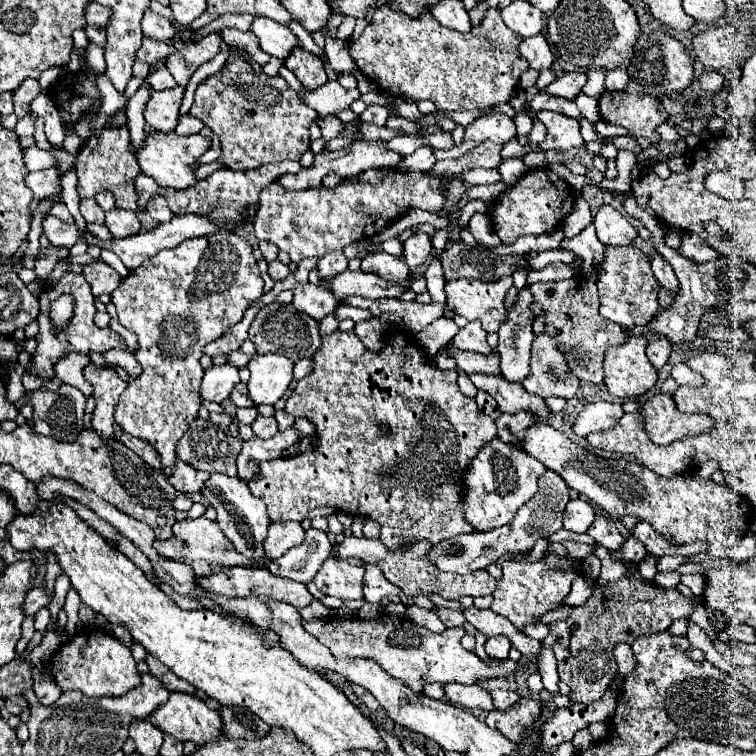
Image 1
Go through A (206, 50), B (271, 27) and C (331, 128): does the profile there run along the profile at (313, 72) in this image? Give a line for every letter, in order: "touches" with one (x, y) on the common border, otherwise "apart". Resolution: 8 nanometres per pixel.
A: apart
B: touches (292, 51)
C: apart

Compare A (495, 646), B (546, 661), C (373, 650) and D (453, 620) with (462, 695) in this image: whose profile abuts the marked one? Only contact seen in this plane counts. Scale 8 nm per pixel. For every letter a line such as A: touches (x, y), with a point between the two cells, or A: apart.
A: apart
B: apart
C: touches (459, 683)
D: apart

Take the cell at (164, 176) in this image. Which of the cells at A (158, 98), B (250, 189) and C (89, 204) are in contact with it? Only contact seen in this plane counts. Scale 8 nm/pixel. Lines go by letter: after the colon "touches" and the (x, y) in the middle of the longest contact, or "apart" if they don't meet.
A: touches (161, 131)
B: touches (167, 187)
C: apart

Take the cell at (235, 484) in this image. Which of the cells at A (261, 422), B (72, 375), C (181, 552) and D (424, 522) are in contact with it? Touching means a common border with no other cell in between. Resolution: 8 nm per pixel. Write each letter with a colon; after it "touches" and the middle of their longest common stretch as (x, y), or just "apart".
A: apart
B: apart
C: touches (231, 542)
D: touches (261, 499)

